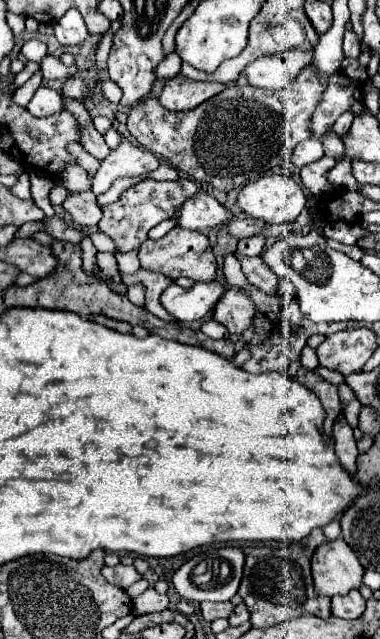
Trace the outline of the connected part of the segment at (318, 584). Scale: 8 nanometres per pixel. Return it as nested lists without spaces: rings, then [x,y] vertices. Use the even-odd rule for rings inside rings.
[[[342,537],[320,545],[312,555],[312,579],[314,579],[316,591],[322,595],[328,595],[328,597],[346,595],[350,589],[358,589],[362,585],[362,575],[364,575],[364,567],[360,565],[352,549],[348,549],[346,541],[342,541]]]

